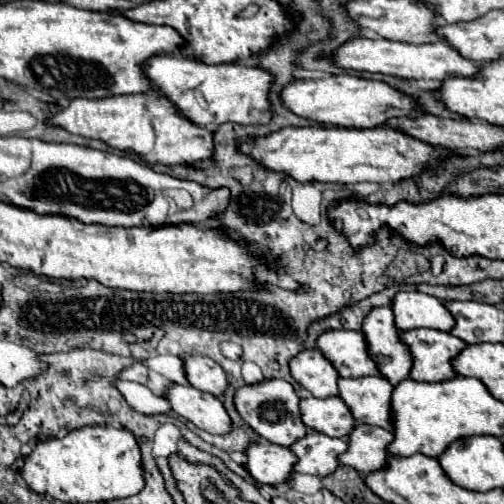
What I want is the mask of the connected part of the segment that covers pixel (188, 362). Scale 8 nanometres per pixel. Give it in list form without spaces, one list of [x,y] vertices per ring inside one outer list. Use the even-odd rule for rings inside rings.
[[[189,355],[187,359],[183,359],[183,367],[187,381],[195,389],[211,393],[215,397],[227,389],[227,373],[213,359],[203,355]]]

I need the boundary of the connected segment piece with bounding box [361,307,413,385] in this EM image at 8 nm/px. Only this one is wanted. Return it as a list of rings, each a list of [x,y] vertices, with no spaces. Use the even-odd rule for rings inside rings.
[[[373,307],[363,319],[361,333],[365,337],[371,359],[375,359],[379,367],[379,373],[391,385],[409,377],[413,365],[411,355],[399,339],[399,331],[389,307]]]

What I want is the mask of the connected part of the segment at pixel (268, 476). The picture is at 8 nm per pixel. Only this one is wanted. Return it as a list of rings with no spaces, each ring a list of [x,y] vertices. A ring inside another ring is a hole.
[[[269,441],[249,443],[245,449],[245,457],[245,469],[249,471],[249,475],[265,485],[285,483],[297,461],[291,451]]]

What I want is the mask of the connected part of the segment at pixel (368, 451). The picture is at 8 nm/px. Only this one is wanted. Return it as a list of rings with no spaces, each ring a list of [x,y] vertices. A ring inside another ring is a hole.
[[[355,423],[355,431],[347,435],[347,451],[339,455],[341,465],[349,465],[359,473],[371,473],[383,469],[389,453],[385,451],[387,443],[391,443],[393,433],[381,427],[371,427],[367,423]]]

